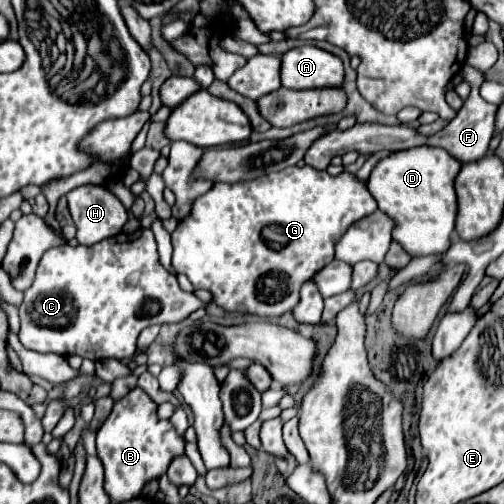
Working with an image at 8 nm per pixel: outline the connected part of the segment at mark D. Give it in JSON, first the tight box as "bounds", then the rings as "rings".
{"bounds":[369,147,461,259],"rings":[[[413,147],[399,151],[375,165],[369,175],[369,191],[379,203],[379,209],[397,221],[393,239],[415,259],[423,255],[443,255],[451,247],[451,233],[457,219],[455,177],[461,171],[461,161],[451,157],[441,147]]]}

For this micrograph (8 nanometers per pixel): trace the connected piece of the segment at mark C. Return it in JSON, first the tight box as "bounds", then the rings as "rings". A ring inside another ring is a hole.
{"bounds":[19,229,206,359],"rings":[[[137,229],[135,233],[119,233],[115,237],[103,239],[91,247],[57,247],[49,249],[37,269],[35,283],[25,291],[25,299],[19,307],[21,331],[19,341],[39,353],[57,353],[57,355],[79,355],[87,359],[123,359],[135,353],[135,343],[139,333],[151,325],[181,323],[195,309],[205,308],[206,303],[199,301],[193,293],[187,293],[179,287],[177,277],[169,273],[159,263],[157,243],[151,229]]]}

